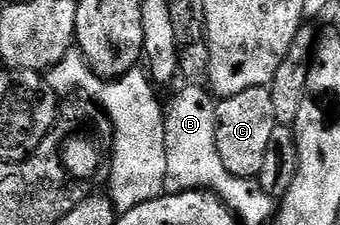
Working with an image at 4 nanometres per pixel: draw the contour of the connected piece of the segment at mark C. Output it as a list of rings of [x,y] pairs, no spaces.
[[[257,86],[236,96],[221,99],[215,108],[216,147],[224,167],[232,176],[257,179],[264,164],[264,152],[276,123],[270,107],[270,87]]]

